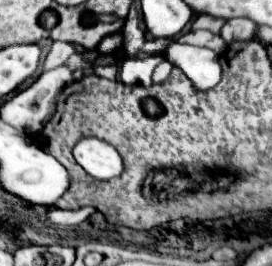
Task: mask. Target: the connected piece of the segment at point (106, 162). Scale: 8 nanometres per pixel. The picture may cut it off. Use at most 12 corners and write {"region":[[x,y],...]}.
{"region":[[89,137],[72,151],[82,169],[100,181],[118,177],[122,157]]}

